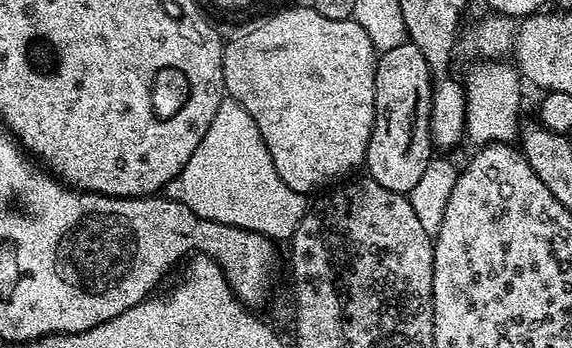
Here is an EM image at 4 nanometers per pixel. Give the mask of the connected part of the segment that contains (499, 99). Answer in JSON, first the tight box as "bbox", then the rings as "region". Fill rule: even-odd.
{"bbox":[463,60,523,146],"region":[[[485,60],[477,64],[463,79],[465,90],[465,134],[468,143],[484,146],[498,142],[513,142],[519,136],[517,111],[521,108],[523,77],[512,63],[496,64]]]}

